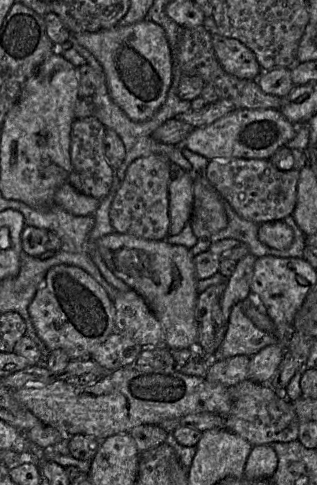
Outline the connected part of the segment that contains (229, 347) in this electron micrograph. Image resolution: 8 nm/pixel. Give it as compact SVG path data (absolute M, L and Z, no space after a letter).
M241 302L235 304L229 315L227 331L212 360L230 358L236 355L249 357L268 345L278 343L277 338L258 329L244 314Z

